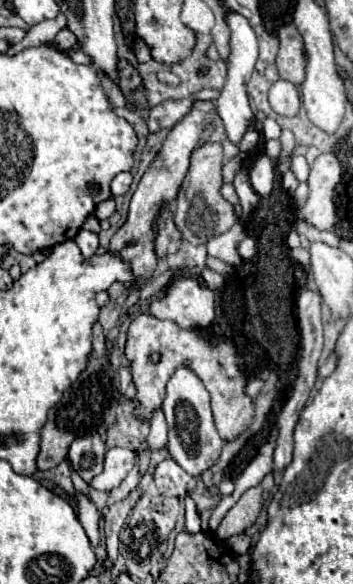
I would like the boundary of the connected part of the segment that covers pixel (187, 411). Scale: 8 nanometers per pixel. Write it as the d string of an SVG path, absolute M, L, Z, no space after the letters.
M180 367L170 377L162 411L168 423L168 457L174 459L192 477L198 477L208 471L218 461L224 441L214 427L208 391L204 389L196 373L192 373L188 367Z

